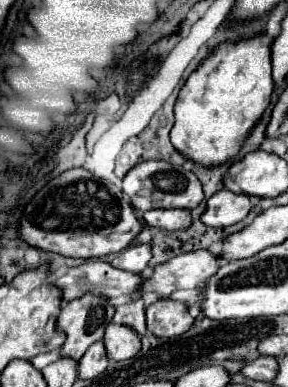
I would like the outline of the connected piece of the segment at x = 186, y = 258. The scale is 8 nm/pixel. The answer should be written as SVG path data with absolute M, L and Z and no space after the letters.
M197 250L189 254L175 256L165 264L157 264L153 274L141 282L139 296L155 294L159 300L169 298L171 292L181 288L199 288L205 286L211 274L219 270L221 262L213 252Z

